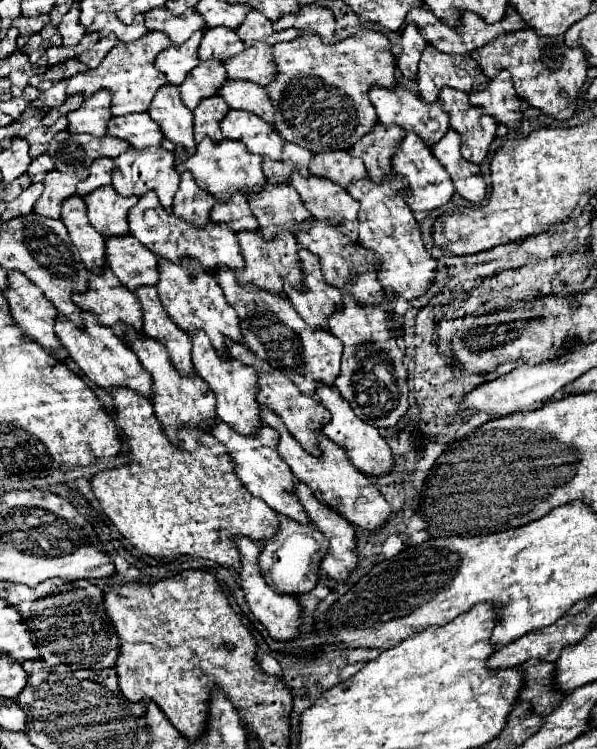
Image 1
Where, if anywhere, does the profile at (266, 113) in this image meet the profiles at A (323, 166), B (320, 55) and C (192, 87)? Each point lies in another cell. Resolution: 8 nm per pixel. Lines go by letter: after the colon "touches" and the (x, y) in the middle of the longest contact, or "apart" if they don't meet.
A: apart
B: touches (272, 105)
C: touches (221, 86)

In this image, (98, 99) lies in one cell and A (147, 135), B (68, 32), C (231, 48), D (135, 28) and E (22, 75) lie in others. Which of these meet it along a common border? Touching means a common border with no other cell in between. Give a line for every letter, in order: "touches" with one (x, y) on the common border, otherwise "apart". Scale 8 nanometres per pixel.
A: touches (106, 124)
B: apart
C: apart
D: apart
E: apart

